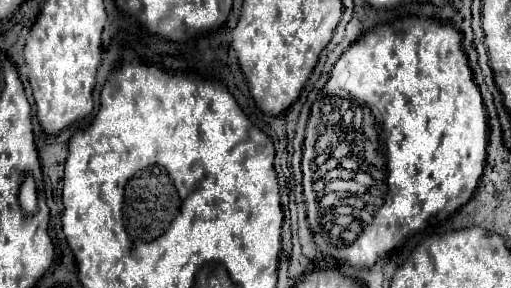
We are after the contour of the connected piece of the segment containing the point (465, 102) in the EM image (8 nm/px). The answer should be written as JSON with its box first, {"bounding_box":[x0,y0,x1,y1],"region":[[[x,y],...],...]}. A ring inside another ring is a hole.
{"bounding_box":[302,17,486,269],"region":[[[416,17],[380,25],[352,43],[332,67],[330,79],[324,85],[324,93],[370,107],[380,129],[380,149],[374,149],[376,153],[372,163],[368,163],[364,169],[366,181],[362,183],[360,193],[350,193],[350,197],[336,199],[334,205],[322,207],[322,195],[314,191],[316,181],[312,169],[316,127],[308,127],[302,155],[302,183],[304,201],[308,207],[308,225],[312,229],[316,247],[324,257],[332,257],[336,263],[372,269],[380,257],[400,247],[406,237],[422,227],[426,229],[426,226],[434,226],[436,221],[448,219],[470,201],[486,161],[486,109],[462,49],[460,33],[452,25]]]}

